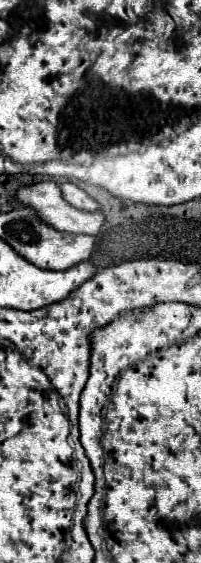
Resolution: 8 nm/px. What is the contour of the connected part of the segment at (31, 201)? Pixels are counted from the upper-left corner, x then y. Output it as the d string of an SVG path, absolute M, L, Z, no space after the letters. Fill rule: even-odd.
M40 182L18 190L16 196L24 206L36 208L40 218L52 224L56 230L72 234L92 234L96 236L104 224L104 214L100 210L86 212L70 206L56 182Z

